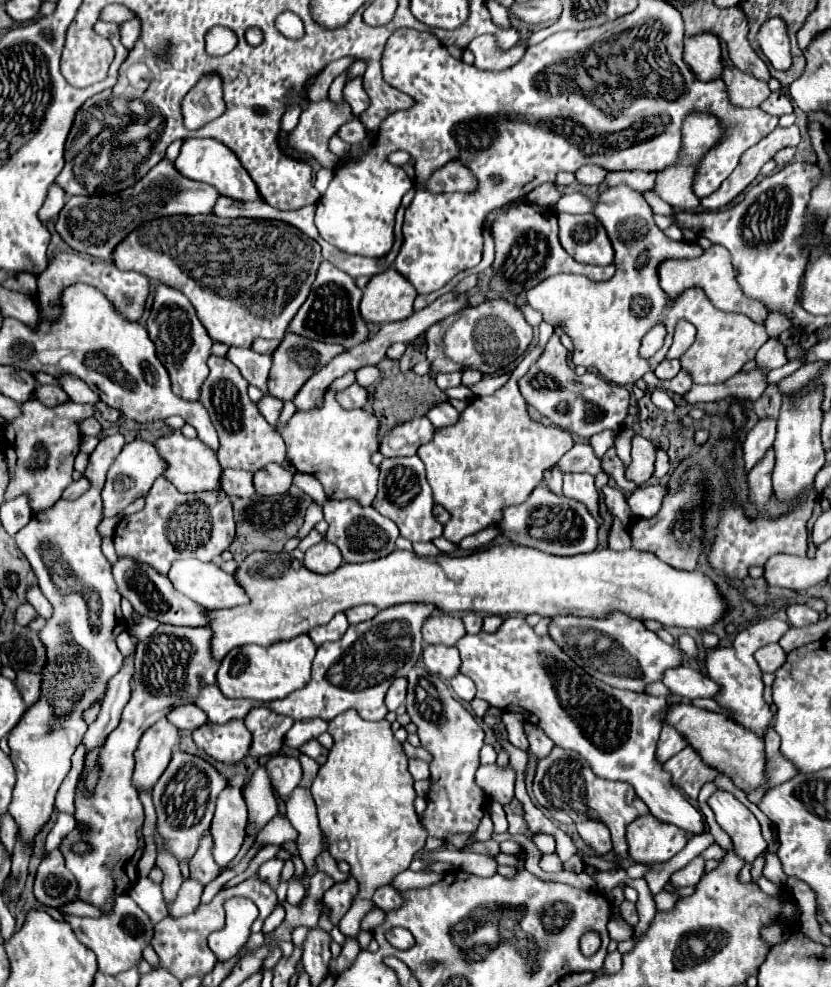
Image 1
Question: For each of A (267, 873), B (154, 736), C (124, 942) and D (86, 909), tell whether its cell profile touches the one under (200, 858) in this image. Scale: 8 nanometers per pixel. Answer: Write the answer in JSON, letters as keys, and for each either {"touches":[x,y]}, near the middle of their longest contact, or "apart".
{"A":"apart","B":"apart","C":"apart","D":"apart"}

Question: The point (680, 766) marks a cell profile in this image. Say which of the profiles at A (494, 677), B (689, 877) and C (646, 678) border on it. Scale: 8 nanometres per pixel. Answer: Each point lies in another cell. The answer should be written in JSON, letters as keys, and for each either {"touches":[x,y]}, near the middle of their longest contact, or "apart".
{"A":{"touches":[674,784]},"B":"apart","C":"apart"}

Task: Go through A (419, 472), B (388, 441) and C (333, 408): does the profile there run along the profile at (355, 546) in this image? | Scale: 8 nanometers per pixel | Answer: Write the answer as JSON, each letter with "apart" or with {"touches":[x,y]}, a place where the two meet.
{"A":{"touches":[388,517]},"B":"apart","C":{"touches":[327,495]}}

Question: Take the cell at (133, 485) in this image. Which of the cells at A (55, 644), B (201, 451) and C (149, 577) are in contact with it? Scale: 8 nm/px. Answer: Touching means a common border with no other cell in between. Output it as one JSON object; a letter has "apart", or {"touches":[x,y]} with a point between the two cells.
{"A":{"touches":[105,479]},"B":{"touches":[162,457]},"C":"apart"}

